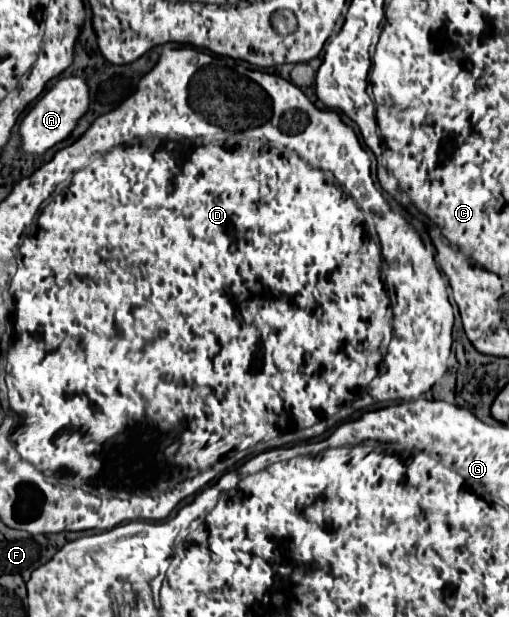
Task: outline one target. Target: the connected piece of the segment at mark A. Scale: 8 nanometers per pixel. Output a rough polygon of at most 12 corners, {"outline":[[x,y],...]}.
{"outline":[[62,78],[20,124],[22,150],[44,154],[88,110],[88,84]]}

